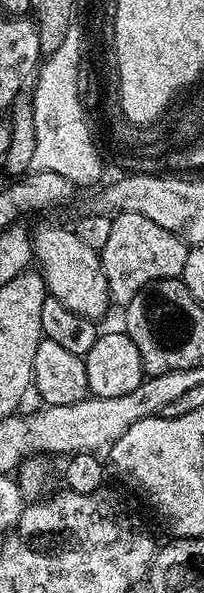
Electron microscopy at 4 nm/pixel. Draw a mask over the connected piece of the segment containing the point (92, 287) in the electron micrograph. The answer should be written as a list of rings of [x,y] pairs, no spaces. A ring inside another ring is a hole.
[[[44,226],[40,231],[35,231],[32,252],[35,265],[48,285],[49,295],[62,300],[62,304],[66,304],[66,308],[70,308],[72,312],[78,312],[78,316],[100,320],[108,306],[110,307],[112,297],[106,272],[102,272],[98,251],[82,244],[75,229],[63,230],[60,226]]]

